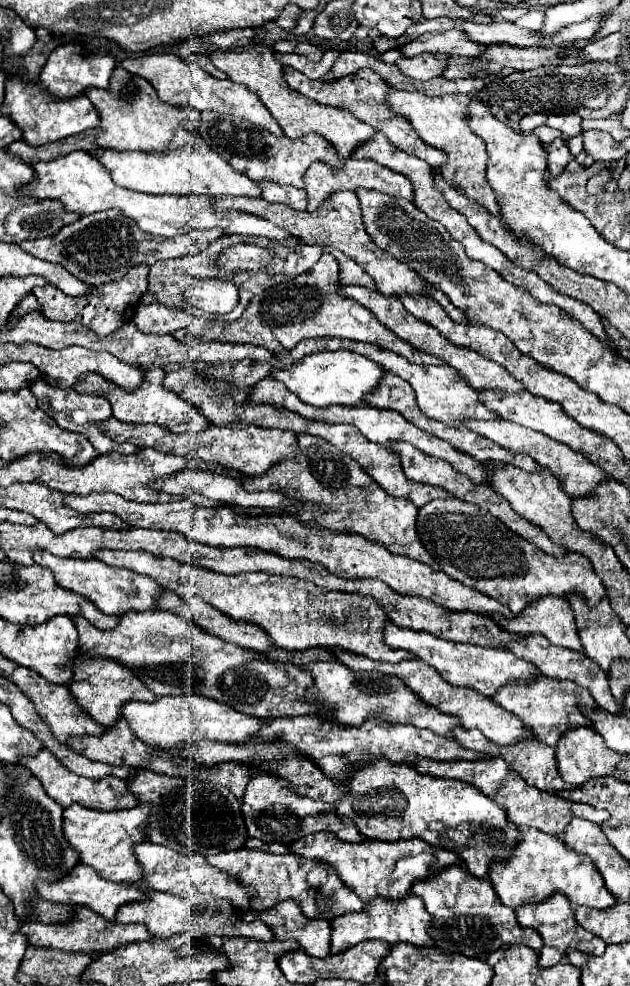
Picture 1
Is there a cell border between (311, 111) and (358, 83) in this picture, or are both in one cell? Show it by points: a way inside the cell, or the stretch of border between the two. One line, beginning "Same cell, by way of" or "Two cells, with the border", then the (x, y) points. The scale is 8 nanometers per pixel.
Two cells, with the border (284, 67), (287, 84), (293, 90), (303, 94), (303, 96), (307, 96), (313, 102), (347, 110), (355, 118), (372, 126), (376, 131)

